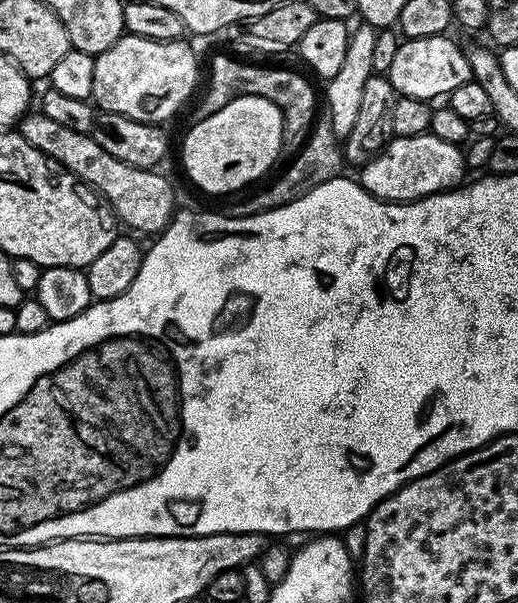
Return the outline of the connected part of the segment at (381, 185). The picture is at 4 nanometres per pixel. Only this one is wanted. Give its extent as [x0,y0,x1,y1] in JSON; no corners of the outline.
[361,133,467,203]

